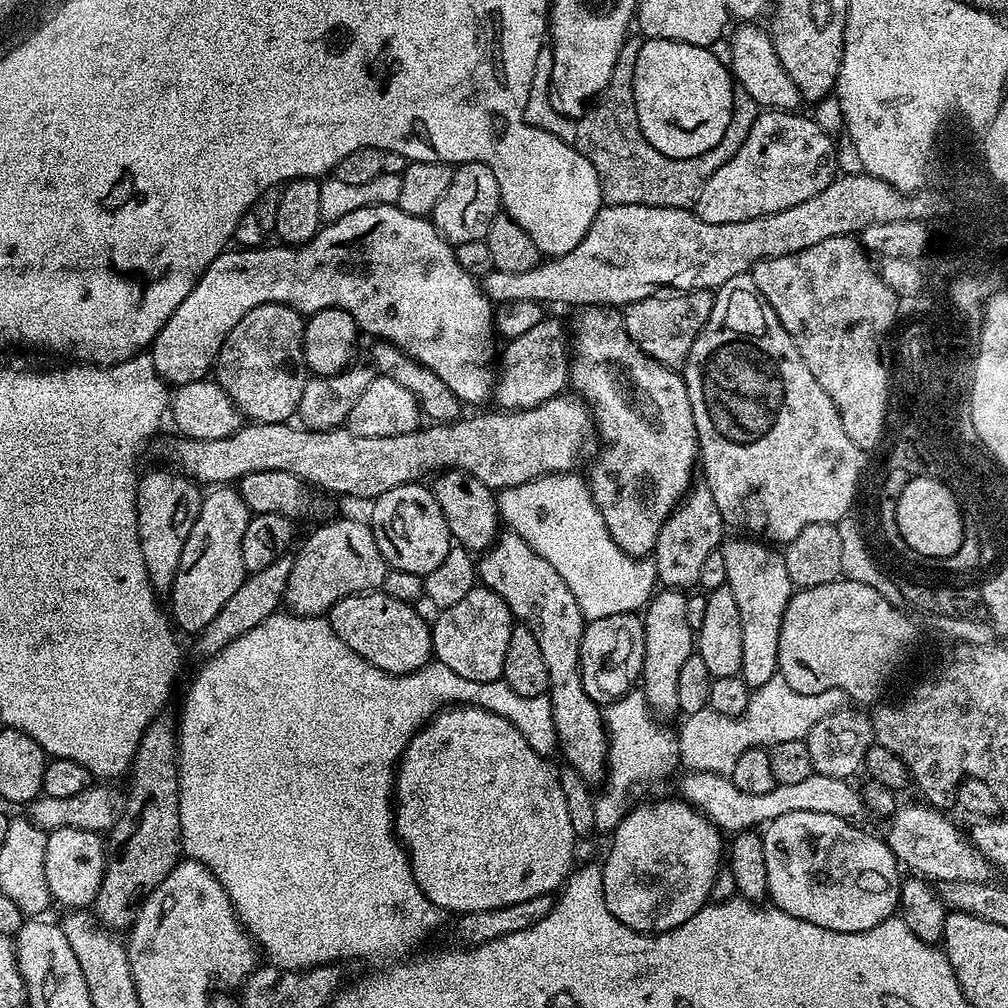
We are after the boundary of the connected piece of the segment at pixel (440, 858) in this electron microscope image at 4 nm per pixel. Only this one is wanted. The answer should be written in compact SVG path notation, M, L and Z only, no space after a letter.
M448 706L436 713L406 747L394 769L394 832L407 857L412 877L422 890L422 894L436 908L445 913L463 914L474 910L494 910L502 906L512 906L514 902L526 902L526 898L536 898L555 893L573 871L572 851L578 837L570 826L570 814L566 810L566 798L557 773L528 745L521 729L515 728L508 720L485 708L475 706Z

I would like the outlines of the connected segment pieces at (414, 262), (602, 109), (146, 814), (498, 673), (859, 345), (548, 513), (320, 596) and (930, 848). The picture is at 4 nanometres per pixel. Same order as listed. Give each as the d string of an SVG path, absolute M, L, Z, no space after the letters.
M395 203L366 204L363 208L355 208L353 212L343 213L335 218L337 220L333 224L325 223L308 244L275 246L276 248L268 248L269 246L257 248L241 247L236 250L238 252L225 250L214 257L208 269L198 277L196 285L190 290L190 294L186 294L186 298L182 298L178 310L174 310L174 314L170 314L170 318L164 323L162 330L150 345L150 355L152 364L156 367L156 375L164 381L165 385L179 386L189 384L195 380L205 379L213 371L216 356L220 353L220 347L226 338L226 334L230 334L230 330L234 330L234 326L244 315L257 308L259 304L284 304L301 314L311 314L327 308L346 310L354 318L354 322L361 333L368 335L369 332L372 335L370 337L375 338L377 341L392 343L394 347L400 348L406 355L413 356L422 366L434 370L434 374L438 374L438 378L442 378L442 382L446 382L446 386L450 386L450 390L454 390L456 397L465 405L480 404L487 396L489 399L494 392L493 360L498 352L498 344L496 348L498 333L494 327L494 304L484 293L477 277L470 275L466 270L462 270L462 266L458 266L455 247L441 236L440 231L432 225L431 219L415 216L414 214L406 214L396 207Z
M629 38L624 41L624 49L616 60L612 77L604 91L595 97L591 107L575 121L577 124L574 146L588 159L590 166L594 166L600 179L600 194L605 205L641 204L650 207L688 208L695 201L708 176L718 166L726 163L738 150L738 146L742 146L746 134L750 134L750 126L754 126L758 106L754 98L750 98L750 94L743 90L737 91L734 96L732 121L726 126L719 144L700 156L670 158L654 150L654 146L646 142L638 126L632 97L632 75L638 47L634 40Z
M161 718L153 719L152 723L148 725L148 729L144 731L144 736L140 739L140 745L136 747L136 759L134 761L134 770L136 768L136 773L132 776L132 784L136 787L136 792L140 796L144 796L144 805L140 808L140 821L136 824L136 829L128 836L128 841L124 844L124 849L120 852L120 857L117 860L109 859L107 861L104 877L100 879L100 889L96 891L95 898L92 899L90 905L91 911L94 913L95 919L99 923L103 924L105 928L109 930L123 930L131 929L132 923L136 920L136 915L140 913L140 908L144 904L144 900L150 895L157 886L162 882L162 878L166 874L170 874L170 870L174 865L181 859L182 849L180 847L180 815L178 814L178 802L180 801L180 766L178 763L178 732L168 720L160 720Z
M483 586L474 587L464 598L443 609L437 616L440 617L430 624L431 655L435 659L450 666L458 678L470 678L470 682L490 682L503 677L504 654L514 617L498 594Z
M851 234L826 238L825 241L817 242L800 252L758 261L752 265L750 274L762 298L766 298L774 314L778 314L778 322L782 322L786 334L790 334L810 374L814 374L818 386L822 386L822 390L830 394L830 402L834 402L838 418L842 418L842 430L850 434L854 446L872 446L876 450L881 447L884 419L888 416L889 369L870 360L865 354L877 337L889 335L896 314L898 318L898 297L883 281L874 264L872 268L871 262L873 263L869 253L864 251L863 244Z
M553 472L550 476L539 476L537 480L531 480L513 488L499 489L496 506L501 521L511 531L520 535L537 554L554 568L562 578L562 582L566 582L570 594L574 594L574 602L578 602L585 621L597 620L610 614L636 612L643 609L652 599L654 589L658 584L655 567L647 559L626 556L612 541L602 522L602 516L592 501L592 495L588 491L585 481L578 480L575 476L574 474Z
M332 520L314 529L298 548L292 556L292 569L282 597L283 607L288 607L285 609L293 616L324 616L342 598L379 589L390 570L365 521L363 524L360 520Z
M927 803L912 804L909 808L897 807L890 817L886 843L896 855L897 861L909 868L909 873L932 882L982 882L993 879L991 862L972 845L971 839L964 836L943 816L941 809Z

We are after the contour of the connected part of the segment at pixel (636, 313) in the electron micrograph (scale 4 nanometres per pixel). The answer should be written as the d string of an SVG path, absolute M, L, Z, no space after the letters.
M681 291L679 294L657 294L652 297L642 298L632 304L625 304L622 308L624 317L624 329L630 334L632 341L644 351L647 356L654 358L667 368L676 368L683 365L690 354L690 346L694 346L694 338L702 330L702 326L708 320L712 309L713 293L711 291Z

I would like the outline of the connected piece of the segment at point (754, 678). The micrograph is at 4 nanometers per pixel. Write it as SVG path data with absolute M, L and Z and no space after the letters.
M756 538L740 539L744 540L725 539L718 551L725 563L726 586L734 594L734 602L738 604L738 614L742 624L742 666L740 667L740 675L747 682L749 689L755 690L762 687L766 682L770 682L772 676L777 675L776 642L780 633L780 619L794 589L790 582L790 574L786 574L786 562L783 555L775 547L769 546Z

